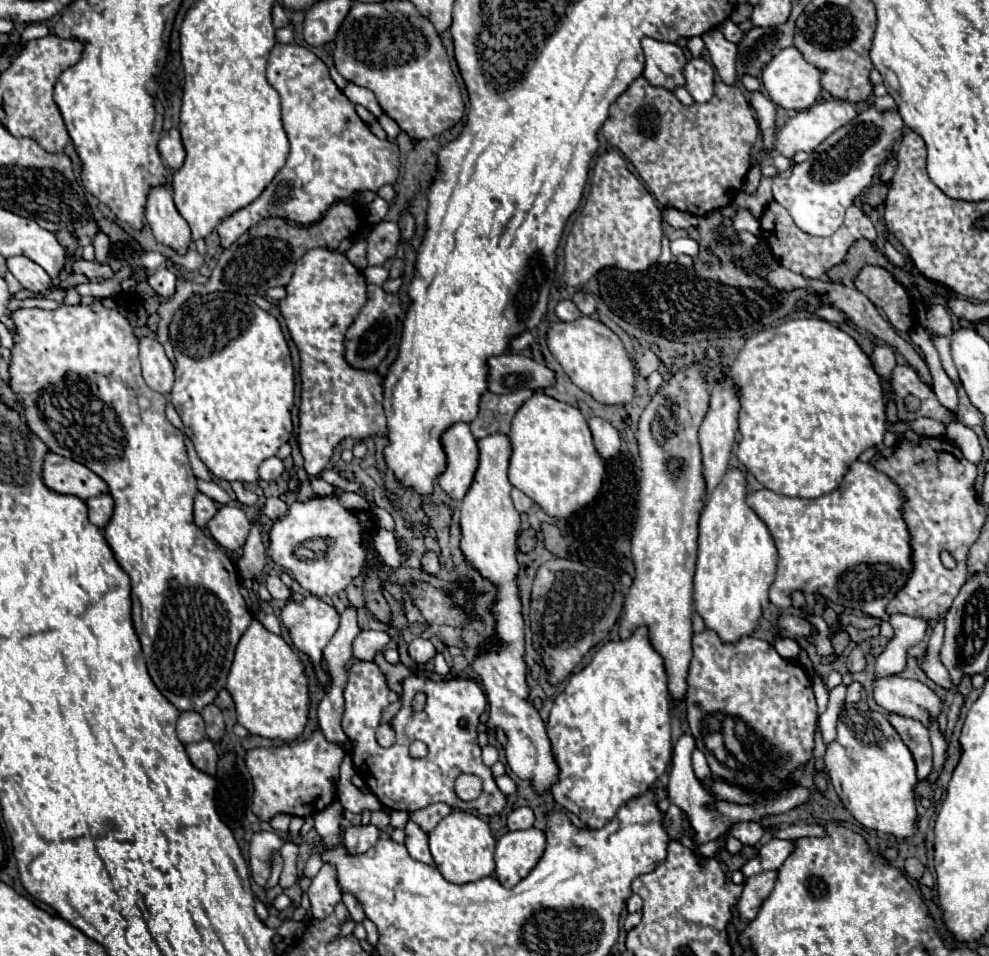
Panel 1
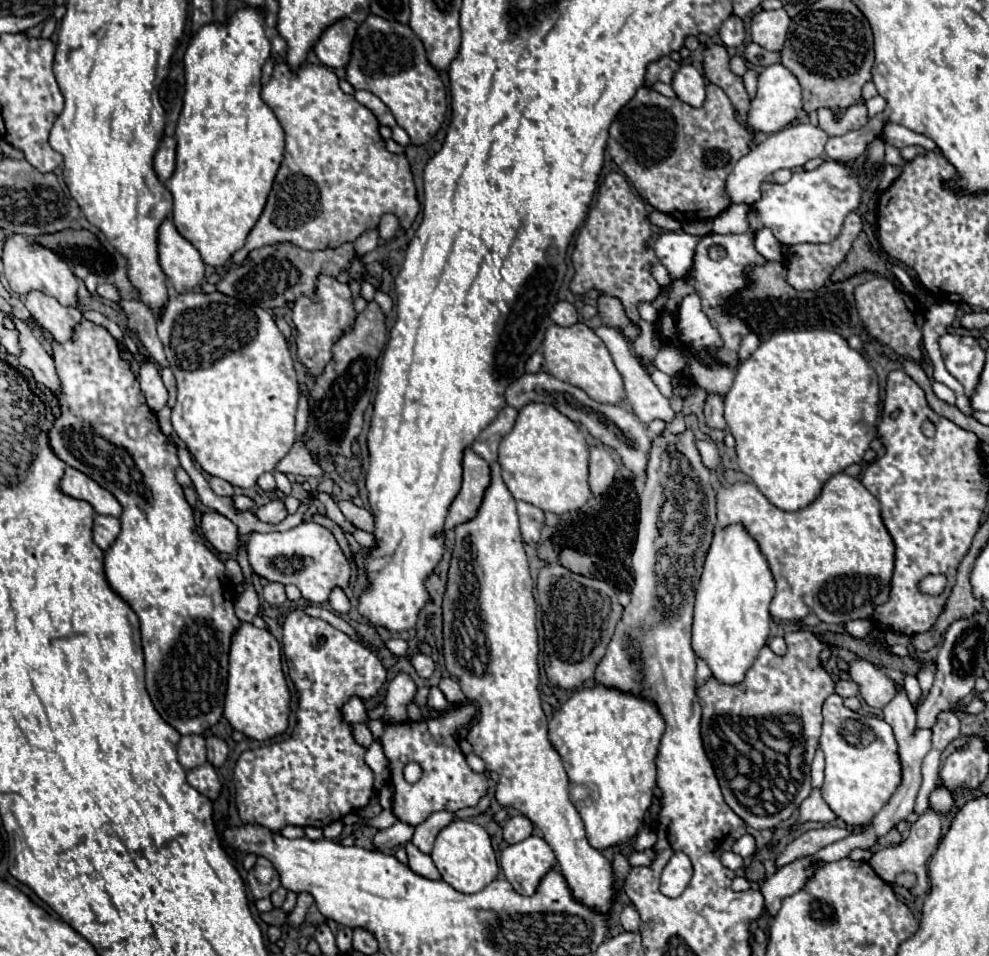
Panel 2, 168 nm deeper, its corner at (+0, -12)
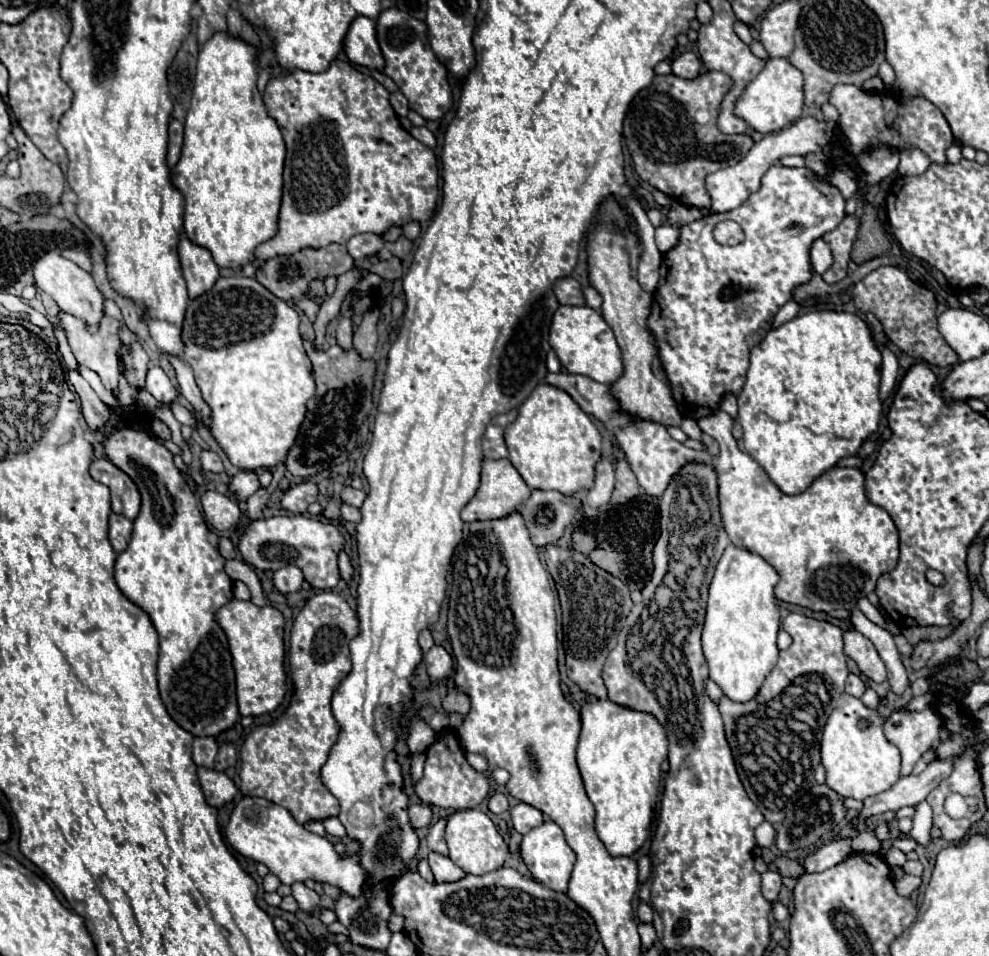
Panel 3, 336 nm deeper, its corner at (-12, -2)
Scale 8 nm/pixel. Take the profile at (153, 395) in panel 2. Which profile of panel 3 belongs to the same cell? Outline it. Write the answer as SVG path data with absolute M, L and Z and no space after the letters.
M149 367L145 389L161 403L171 403L177 397L177 389L173 387L173 383L169 381L161 367Z

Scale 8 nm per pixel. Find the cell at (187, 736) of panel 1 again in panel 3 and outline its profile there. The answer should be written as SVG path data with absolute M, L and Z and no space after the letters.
M195 737L193 741L193 761L197 767L213 767L217 755L217 743L213 737Z

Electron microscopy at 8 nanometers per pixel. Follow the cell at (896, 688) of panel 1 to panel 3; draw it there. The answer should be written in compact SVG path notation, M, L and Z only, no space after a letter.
M853 629L853 631L843 633L843 651L847 657L851 657L859 665L861 673L867 675L869 679L877 683L887 679L887 671L885 671L883 661L877 655L877 649L859 631Z

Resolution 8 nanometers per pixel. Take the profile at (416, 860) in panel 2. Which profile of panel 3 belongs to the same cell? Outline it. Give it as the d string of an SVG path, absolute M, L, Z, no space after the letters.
M429 853L429 865L431 865L431 871L433 871L437 883L455 883L457 879L463 879L463 877L465 877L463 869L459 869L459 867L457 867L449 857L445 857L445 855Z

